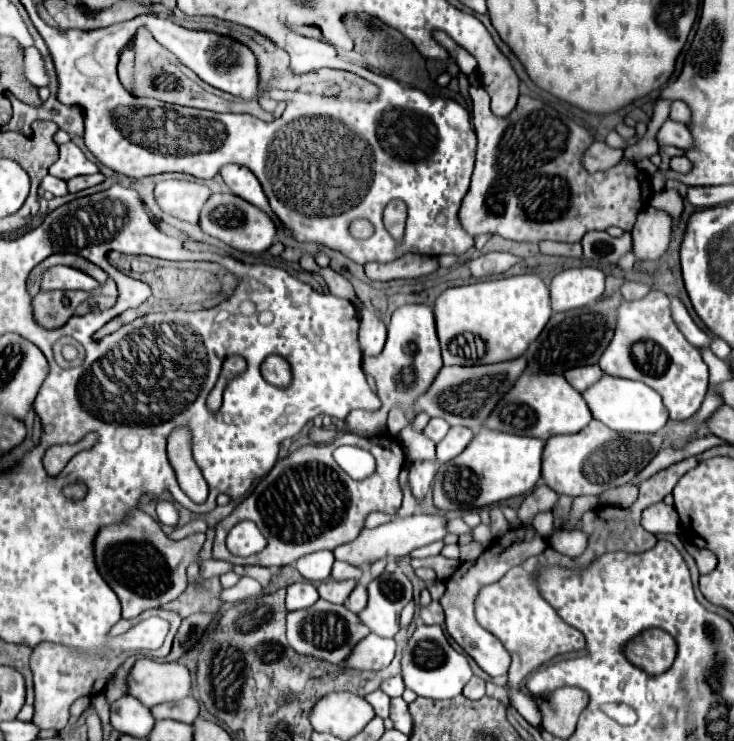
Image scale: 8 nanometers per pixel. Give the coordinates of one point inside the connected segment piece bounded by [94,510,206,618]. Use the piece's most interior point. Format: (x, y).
(146, 569)

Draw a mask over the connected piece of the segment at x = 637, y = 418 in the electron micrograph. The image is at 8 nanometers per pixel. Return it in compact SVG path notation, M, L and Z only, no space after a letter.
M604 374L596 384L582 392L592 416L616 432L660 432L668 422L662 398L650 386L638 380L626 380Z

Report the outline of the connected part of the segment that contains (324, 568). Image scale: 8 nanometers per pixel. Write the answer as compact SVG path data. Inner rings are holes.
M324 550L324 552L314 552L308 556L302 556L296 562L296 568L306 580L322 582L322 580L330 578L332 564L334 564L334 554L330 550Z

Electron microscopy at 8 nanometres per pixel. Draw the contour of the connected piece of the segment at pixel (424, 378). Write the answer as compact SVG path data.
M408 304L398 308L392 314L392 320L388 324L388 340L380 356L368 358L366 362L372 362L366 370L368 376L374 376L376 386L378 386L378 396L384 404L384 408L392 406L412 406L424 390L432 384L432 378L442 368L442 356L440 356L440 344L436 336L436 326L434 326L434 312L426 304Z

